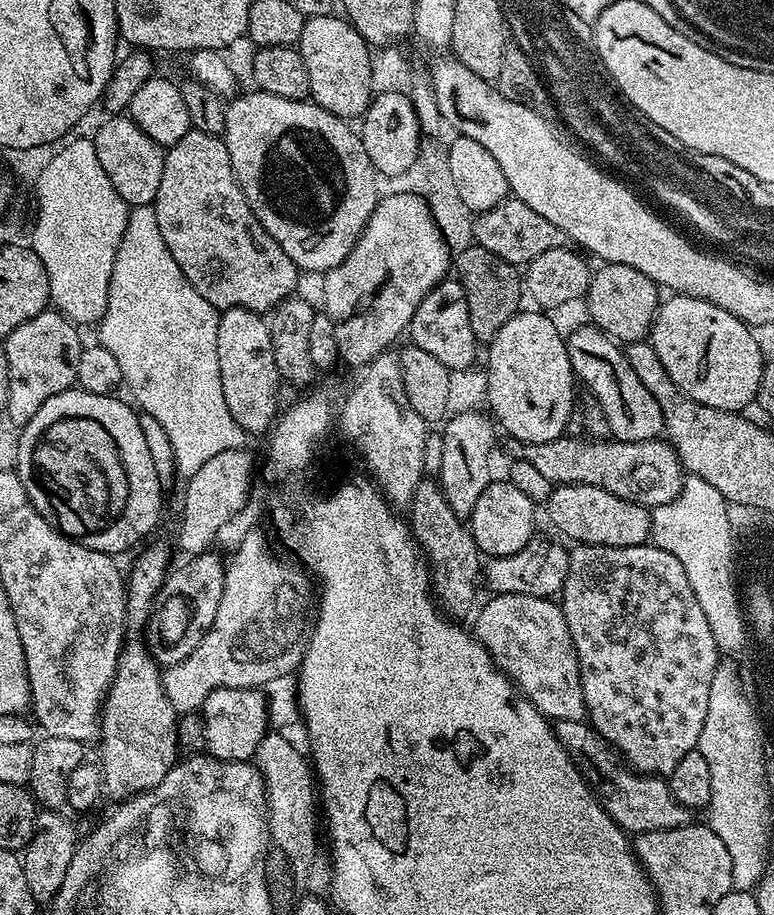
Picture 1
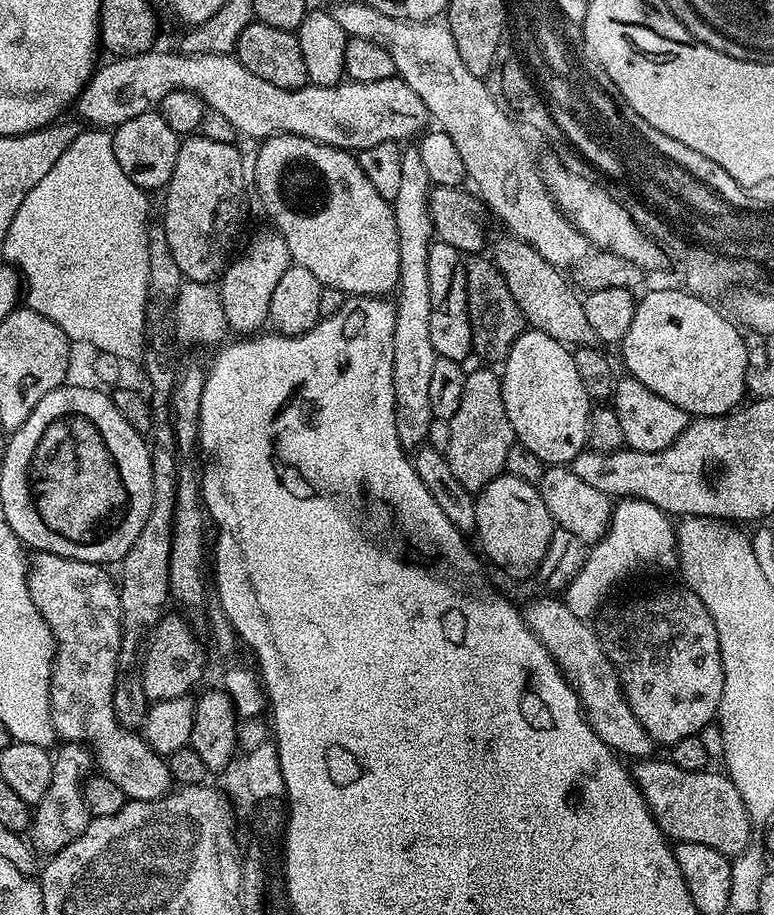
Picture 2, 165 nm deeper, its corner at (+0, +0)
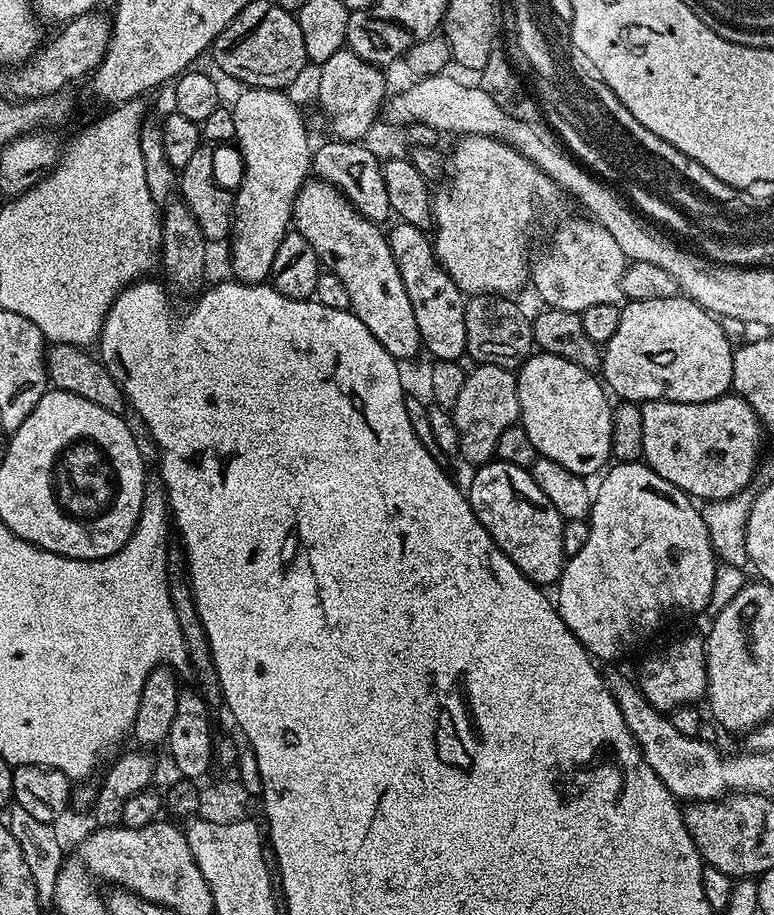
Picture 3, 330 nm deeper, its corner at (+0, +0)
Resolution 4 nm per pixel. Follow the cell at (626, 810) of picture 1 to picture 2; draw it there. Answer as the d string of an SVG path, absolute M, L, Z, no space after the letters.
M641 759L637 763L640 765L631 769L631 774L652 811L652 817L669 841L682 844L698 842L729 858L735 858L748 849L753 843L754 825L748 816L742 794L738 794L738 786L734 786L730 777L723 771L682 770L671 759L656 759Z

